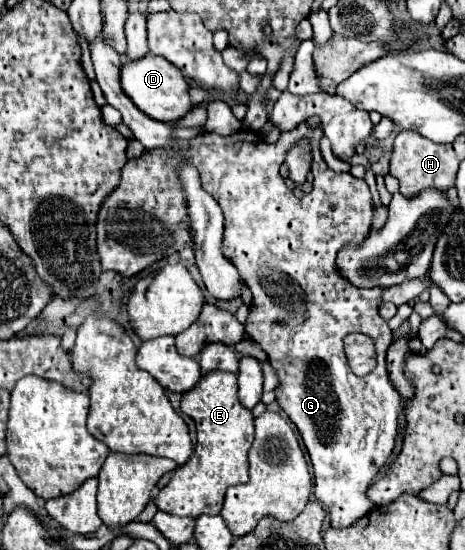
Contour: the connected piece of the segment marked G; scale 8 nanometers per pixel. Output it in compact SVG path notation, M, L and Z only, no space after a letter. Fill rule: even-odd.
M301 122L295 130L281 132L275 144L269 144L261 134L249 130L239 130L231 136L205 132L191 140L181 140L181 150L183 156L187 156L197 166L205 192L209 192L223 208L223 254L235 264L241 280L253 292L253 304L249 308L245 332L267 352L277 374L277 404L297 426L307 446L315 474L315 498L327 508L333 528L347 528L375 508L365 492L393 452L403 398L393 386L385 364L385 352L391 344L391 330L379 316L383 288L357 288L349 284L349 280L345 280L337 268L337 252L349 244L361 246L369 236L374 215L371 192L363 178L337 174L327 168L319 150L321 136L321 124L309 126L307 122ZM303 136L311 138L311 172L315 180L309 194L295 198L285 186L279 168L289 146ZM351 332L363 332L375 342L377 366L363 378L353 374L343 352L343 338Z

